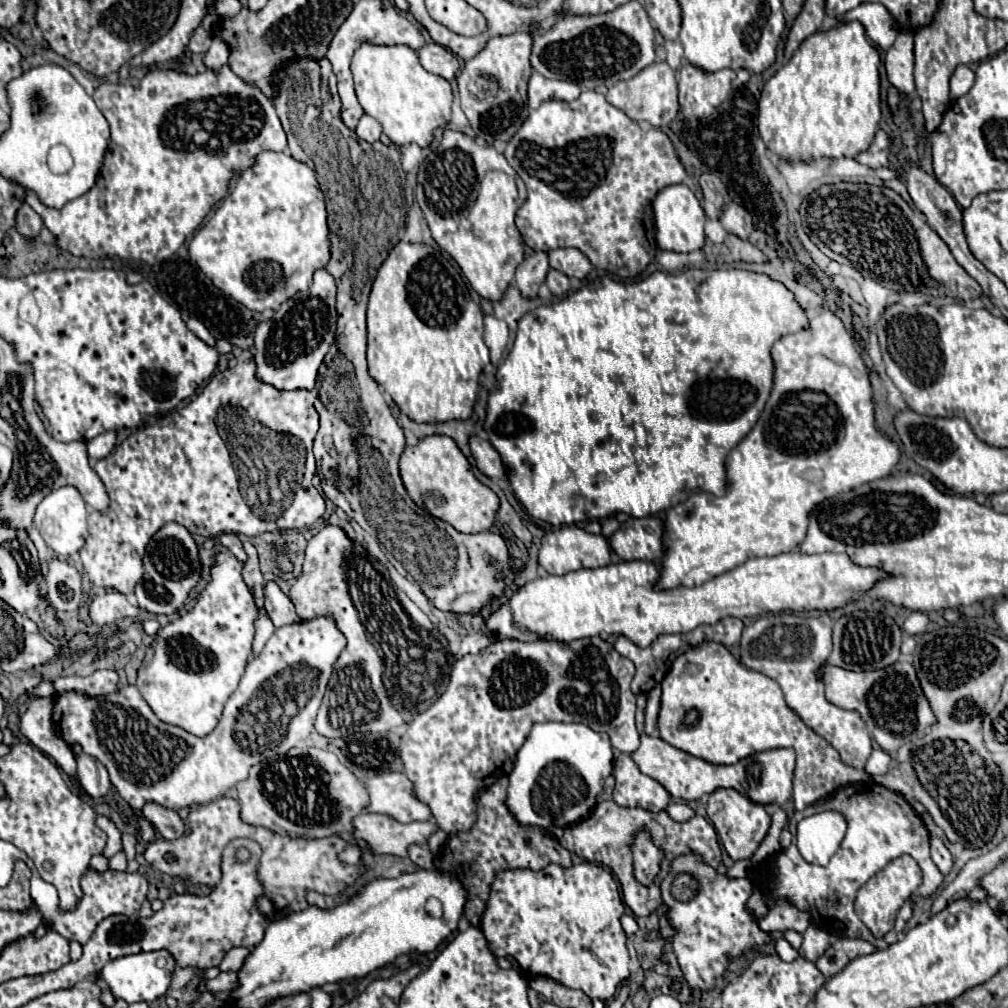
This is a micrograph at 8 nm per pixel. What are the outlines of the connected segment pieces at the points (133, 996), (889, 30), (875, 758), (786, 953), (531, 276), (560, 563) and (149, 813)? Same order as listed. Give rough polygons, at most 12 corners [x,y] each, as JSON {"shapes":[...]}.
{"shapes":[[[168,951],[124,955],[98,973],[116,999],[162,997],[174,973]],[[862,3],[842,21],[860,21],[874,45],[888,49],[898,25],[882,3]],[[887,753],[871,754],[864,769],[884,775],[890,769]],[[778,939],[776,953],[782,961],[800,957],[786,939]],[[536,251],[516,269],[516,287],[536,297],[548,269],[548,255]],[[580,527],[542,537],[538,565],[550,575],[612,561],[608,539]],[[150,803],[142,815],[164,839],[178,839],[184,821],[172,809]]]}

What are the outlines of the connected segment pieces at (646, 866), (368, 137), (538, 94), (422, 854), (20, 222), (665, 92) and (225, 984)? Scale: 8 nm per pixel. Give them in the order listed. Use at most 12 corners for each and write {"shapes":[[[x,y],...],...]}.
{"shapes":[[[642,829],[632,845],[634,873],[650,885],[660,871],[662,851]],[[362,115],[356,135],[374,143],[382,133],[380,123]],[[532,73],[528,105],[548,99],[574,101],[580,87],[570,81]],[[412,845],[410,857],[418,867],[432,869],[434,855],[426,847]],[[28,203],[16,215],[16,231],[30,239],[42,219]],[[652,63],[606,93],[654,127],[680,113],[676,71]],[[234,971],[220,973],[206,983],[210,993],[238,989],[238,975]]]}

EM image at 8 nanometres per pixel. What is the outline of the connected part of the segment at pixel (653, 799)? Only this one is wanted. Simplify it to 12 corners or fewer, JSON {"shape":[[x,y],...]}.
{"shape":[[630,755],[614,759],[614,801],[664,811],[670,793],[640,773]]}

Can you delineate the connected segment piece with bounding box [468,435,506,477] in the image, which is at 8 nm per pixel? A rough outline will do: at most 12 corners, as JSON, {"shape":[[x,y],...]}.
{"shape":[[472,435],[468,445],[486,477],[504,477],[500,455],[486,439]]}

